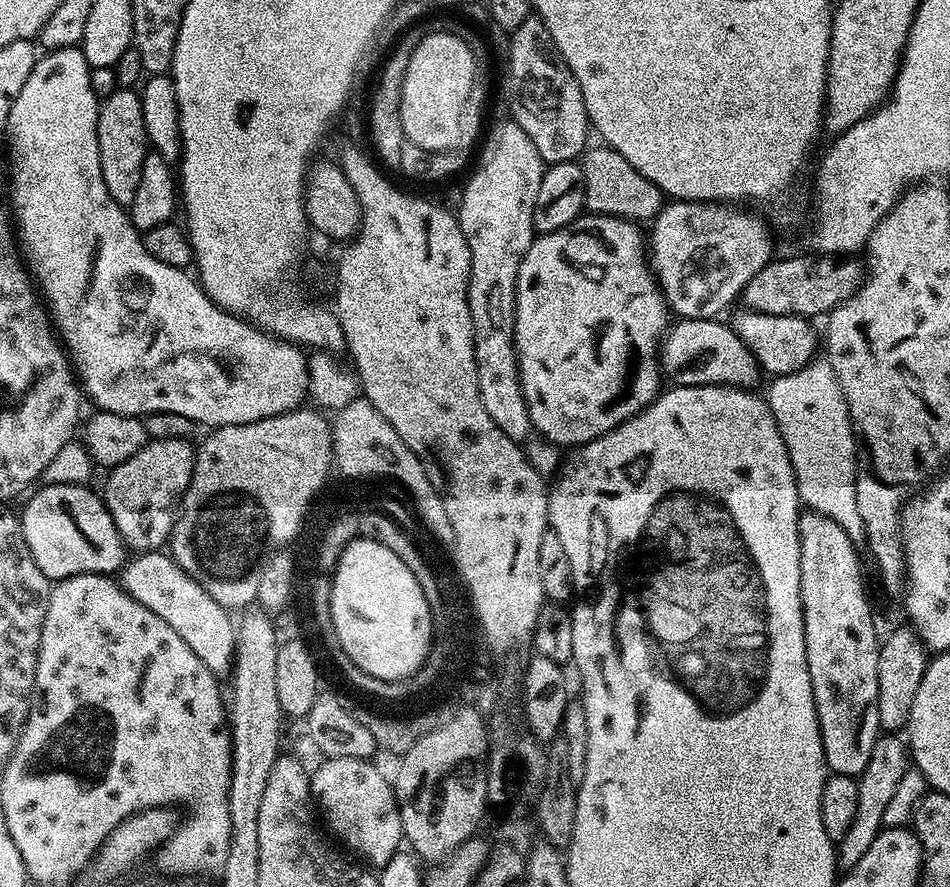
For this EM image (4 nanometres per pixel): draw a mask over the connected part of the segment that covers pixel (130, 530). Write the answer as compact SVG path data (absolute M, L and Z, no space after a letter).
M166 438L165 440L149 439L147 446L138 450L134 458L122 462L117 468L107 473L108 485L102 491L104 505L114 518L114 526L118 526L118 534L129 549L137 553L155 552L163 549L169 543L172 535L172 526L176 522L176 514L180 501L184 499L184 492L194 470L196 461L196 448L191 439Z

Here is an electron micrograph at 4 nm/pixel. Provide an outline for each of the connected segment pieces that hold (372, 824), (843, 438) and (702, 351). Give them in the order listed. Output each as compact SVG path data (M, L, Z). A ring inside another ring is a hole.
M332 758L322 760L322 764L310 776L313 799L321 806L329 828L369 865L384 867L386 862L401 849L404 827L401 824L400 808L397 806L396 794L391 781L376 768L373 761L356 758Z
M813 358L794 374L777 376L771 383L766 399L790 454L801 505L830 518L830 522L838 522L853 542L863 541L862 514L858 514L856 497L858 437L852 431L848 403L834 370L827 359Z
M713 318L710 320L686 320L677 319L669 327L658 353L660 366L665 377L672 379L671 383L676 386L702 386L703 384L729 384L731 388L751 389L762 377L762 369L754 354L738 338L738 334L723 319Z

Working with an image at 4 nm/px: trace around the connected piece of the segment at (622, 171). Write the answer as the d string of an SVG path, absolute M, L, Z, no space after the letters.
M607 146L599 147L589 147L582 156L585 209L598 216L620 216L633 222L655 220L666 203L664 193L658 186L654 186L654 182L650 182L650 178L638 174L638 170L630 166L622 154L618 154L618 150Z

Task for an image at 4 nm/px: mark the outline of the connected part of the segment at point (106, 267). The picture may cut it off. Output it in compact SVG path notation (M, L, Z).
M79 47L53 48L45 51L37 59L34 70L30 70L30 78L26 78L26 86L22 86L18 98L14 98L10 106L6 130L3 133L8 139L8 156L12 159L10 212L14 217L14 232L18 237L19 247L22 249L22 260L31 279L38 285L47 307L54 313L54 324L58 329L59 339L67 355L74 361L83 395L87 399L89 396L96 403L95 407L102 412L141 418L155 412L182 414L182 418L190 418L196 421L197 425L208 424L207 426L212 428L221 428L227 424L245 424L277 416L283 412L293 412L305 403L309 395L308 356L305 349L288 340L280 340L269 332L265 332L263 328L258 328L255 324L250 324L239 316L233 316L231 312L225 312L224 309L213 304L203 287L195 279L192 278L192 281L185 269L160 262L154 254L147 252L141 233L137 232L132 225L131 215L121 204L114 202L114 198L110 198L106 190L106 182L102 178L102 162L98 154L98 114L101 101L96 91L90 86L91 73L92 69L88 67L86 58Z

